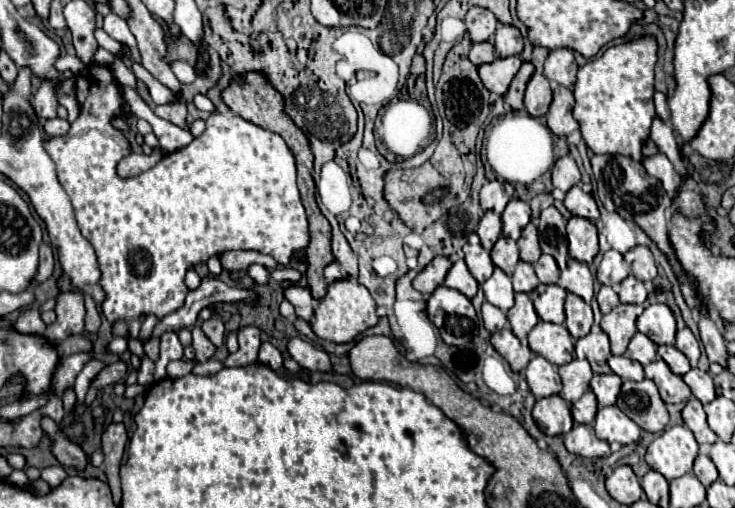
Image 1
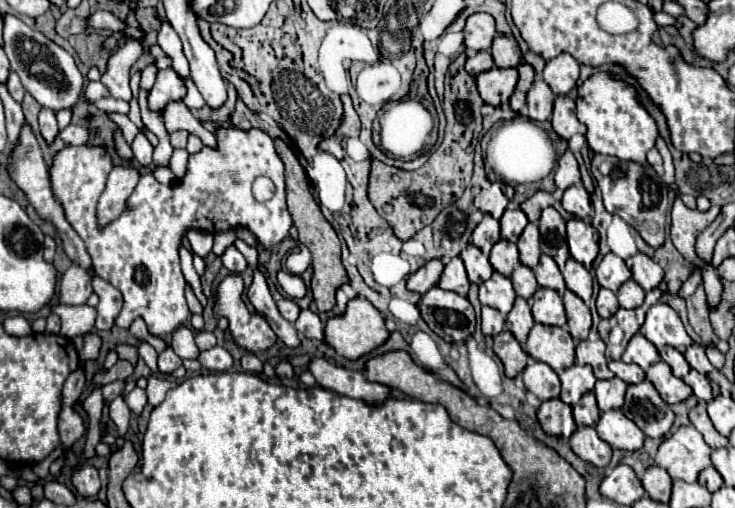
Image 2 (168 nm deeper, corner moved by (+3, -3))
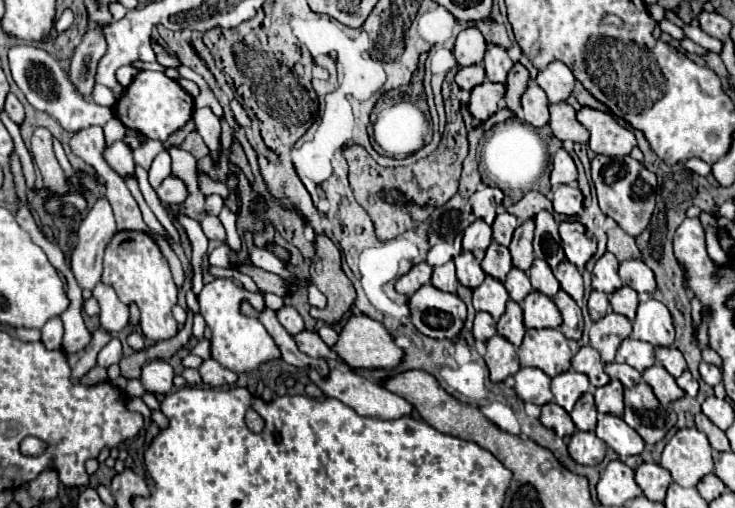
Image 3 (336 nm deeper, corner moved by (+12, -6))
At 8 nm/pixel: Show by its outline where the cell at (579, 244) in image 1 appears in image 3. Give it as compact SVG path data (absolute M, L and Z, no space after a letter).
M578 221L560 223L560 237L568 261L584 269L586 261L596 253L596 237Z

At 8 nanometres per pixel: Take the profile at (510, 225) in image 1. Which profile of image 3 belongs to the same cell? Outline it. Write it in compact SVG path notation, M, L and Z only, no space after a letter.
M500 209L494 223L492 223L492 231L494 231L494 241L500 245L510 245L512 233L518 227L518 221L514 215L510 215L506 209Z

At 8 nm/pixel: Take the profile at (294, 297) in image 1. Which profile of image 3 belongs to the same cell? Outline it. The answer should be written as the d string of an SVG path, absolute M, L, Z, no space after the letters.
M302 331L298 335L294 335L296 345L302 353L306 353L308 357L320 357L320 359L328 359L330 349L328 345L318 337L318 333L310 333L310 331Z

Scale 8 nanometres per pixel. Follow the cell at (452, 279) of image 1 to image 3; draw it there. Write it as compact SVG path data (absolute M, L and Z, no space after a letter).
M448 261L440 267L434 267L432 273L432 285L438 287L440 291L448 291L448 293L456 293L458 287L458 279L456 279L456 271L454 271L454 263Z

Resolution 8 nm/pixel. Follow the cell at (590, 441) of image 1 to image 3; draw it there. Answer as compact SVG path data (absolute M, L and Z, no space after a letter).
M576 431L570 437L568 451L572 459L580 465L598 465L606 455L606 443L590 431Z

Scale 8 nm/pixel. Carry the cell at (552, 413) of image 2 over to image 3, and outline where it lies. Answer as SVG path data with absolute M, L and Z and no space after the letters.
M546 403L542 407L542 415L540 415L542 425L554 429L558 433L558 437L570 437L574 433L574 423L572 417L556 403Z

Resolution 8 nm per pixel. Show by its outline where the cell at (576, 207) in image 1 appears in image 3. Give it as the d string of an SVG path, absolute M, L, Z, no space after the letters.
M560 185L552 197L554 211L560 215L580 215L582 213L582 191L576 185Z

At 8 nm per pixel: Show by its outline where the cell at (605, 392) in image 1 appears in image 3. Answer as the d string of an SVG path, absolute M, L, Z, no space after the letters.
M610 381L608 385L598 387L594 393L598 413L610 413L610 415L622 417L622 413L624 413L622 393L624 393L624 385L620 381Z

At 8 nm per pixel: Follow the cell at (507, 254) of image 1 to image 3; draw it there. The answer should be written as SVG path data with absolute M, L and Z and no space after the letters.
M492 241L492 245L486 251L486 257L482 259L482 269L486 275L504 281L508 271L512 269L512 259L510 259L508 247L502 247L496 241Z

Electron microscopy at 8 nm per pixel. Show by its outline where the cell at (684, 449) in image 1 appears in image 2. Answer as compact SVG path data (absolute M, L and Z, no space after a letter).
M681 426L665 438L657 450L655 464L665 468L673 480L697 482L697 474L711 464L711 448L695 426Z

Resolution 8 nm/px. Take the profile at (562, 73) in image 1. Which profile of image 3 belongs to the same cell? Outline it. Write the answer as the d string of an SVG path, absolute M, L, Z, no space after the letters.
M554 61L544 71L538 73L536 83L546 91L550 103L560 103L560 101L566 101L568 95L572 93L576 79L564 63Z

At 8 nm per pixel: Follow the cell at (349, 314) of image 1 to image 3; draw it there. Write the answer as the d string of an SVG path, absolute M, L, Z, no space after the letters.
M352 315L340 337L338 337L338 343L334 345L334 351L352 367L352 369L394 369L402 363L404 359L404 351L400 347L396 347L394 343L394 337L388 333L388 329L380 323L380 321L374 321L366 315Z

